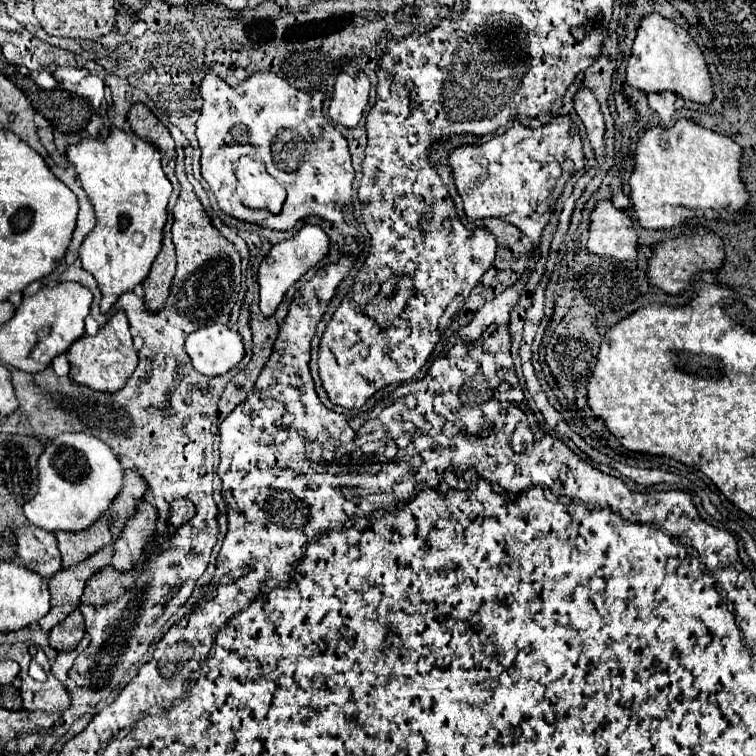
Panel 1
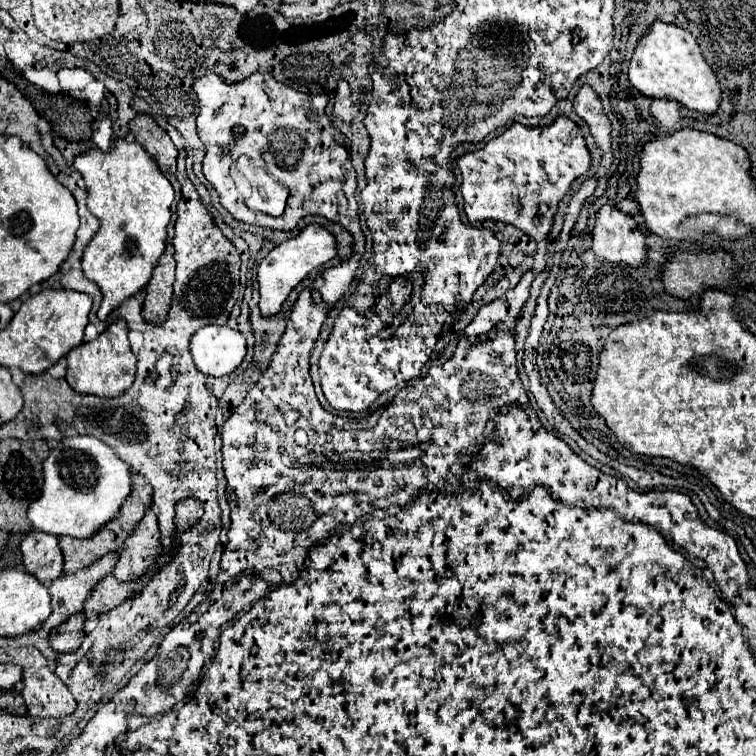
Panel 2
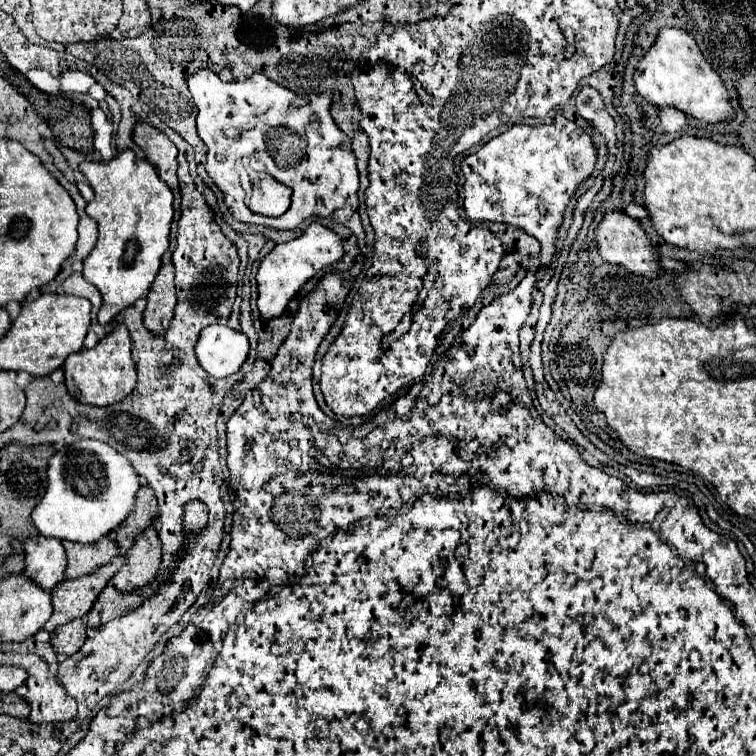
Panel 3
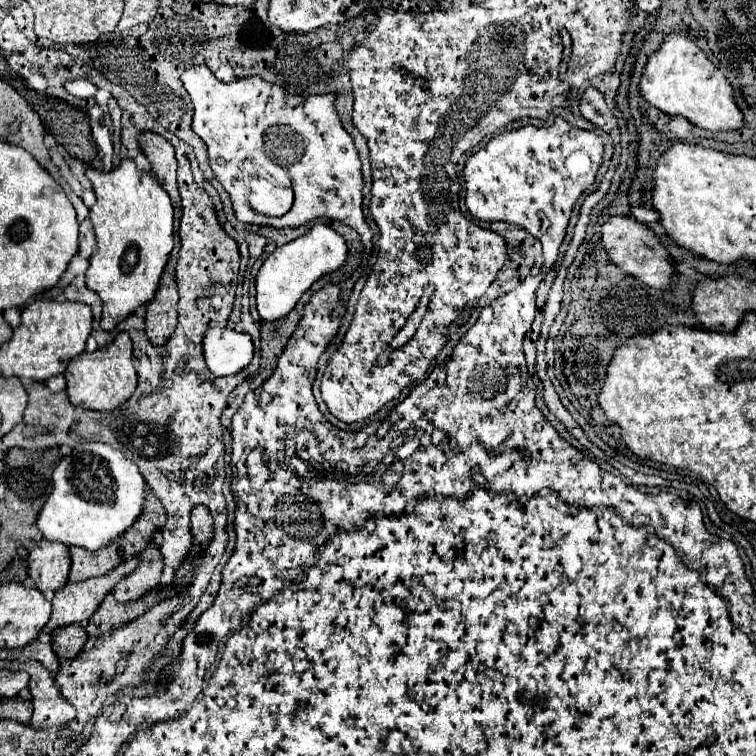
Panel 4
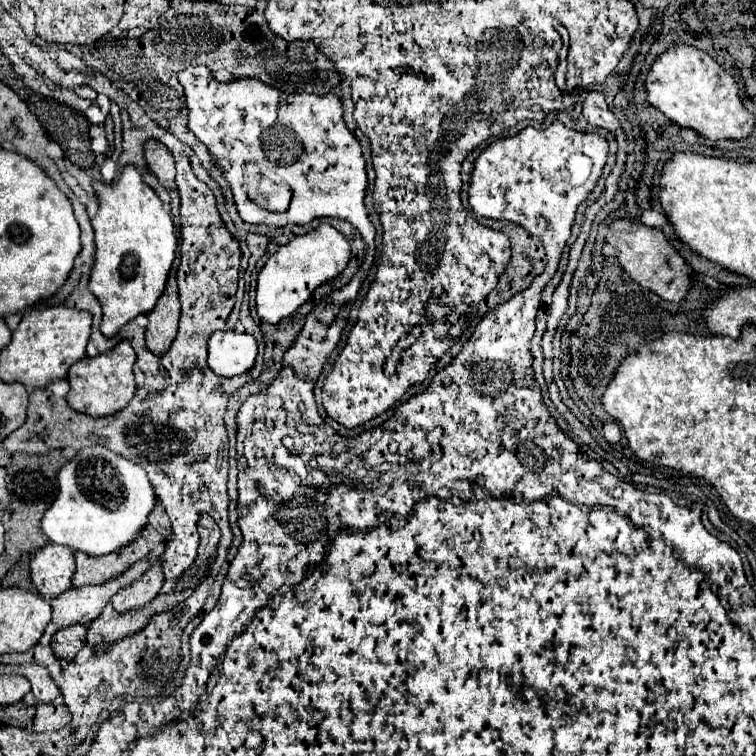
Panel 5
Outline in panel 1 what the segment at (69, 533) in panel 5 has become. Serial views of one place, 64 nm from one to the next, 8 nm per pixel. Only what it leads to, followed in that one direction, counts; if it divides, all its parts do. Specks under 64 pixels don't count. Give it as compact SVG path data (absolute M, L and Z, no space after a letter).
M66 432L50 440L38 460L38 494L24 504L30 524L54 530L84 530L108 510L110 502L122 488L122 466L116 454L92 434Z

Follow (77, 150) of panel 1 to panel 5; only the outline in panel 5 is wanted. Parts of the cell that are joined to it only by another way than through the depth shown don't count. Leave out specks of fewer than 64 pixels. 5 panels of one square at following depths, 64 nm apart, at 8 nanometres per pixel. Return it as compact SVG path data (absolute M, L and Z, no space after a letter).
M124 166L112 182L94 180L92 186L96 190L100 206L98 206L96 216L92 218L92 228L96 234L96 256L94 256L94 268L90 272L88 288L102 304L104 318L100 324L100 332L110 338L128 320L132 320L138 314L146 314L154 308L156 300L160 298L164 290L168 272L172 268L178 240L174 236L174 222L168 208L164 206L162 198L144 182L144 178L140 176L136 168Z

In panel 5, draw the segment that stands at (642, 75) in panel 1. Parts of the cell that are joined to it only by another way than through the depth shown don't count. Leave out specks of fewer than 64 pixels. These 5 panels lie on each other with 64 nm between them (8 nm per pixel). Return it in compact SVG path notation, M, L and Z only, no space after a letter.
M674 44L660 54L646 76L646 98L674 124L692 128L712 140L746 138L754 128L754 116L742 106L736 80L706 52L690 44Z

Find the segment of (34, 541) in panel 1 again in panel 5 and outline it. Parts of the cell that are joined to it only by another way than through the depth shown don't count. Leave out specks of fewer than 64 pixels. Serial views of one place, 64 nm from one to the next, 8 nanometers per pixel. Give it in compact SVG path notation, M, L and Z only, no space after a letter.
M46 544L32 554L30 570L32 584L40 592L40 596L56 598L72 586L70 578L76 570L74 550L68 546Z

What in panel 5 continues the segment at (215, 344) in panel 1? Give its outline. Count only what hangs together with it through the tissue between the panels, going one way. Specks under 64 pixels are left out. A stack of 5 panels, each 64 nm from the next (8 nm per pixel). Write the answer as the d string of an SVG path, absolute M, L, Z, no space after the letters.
M234 330L214 332L208 338L208 366L218 376L238 376L254 366L258 346L250 334Z

